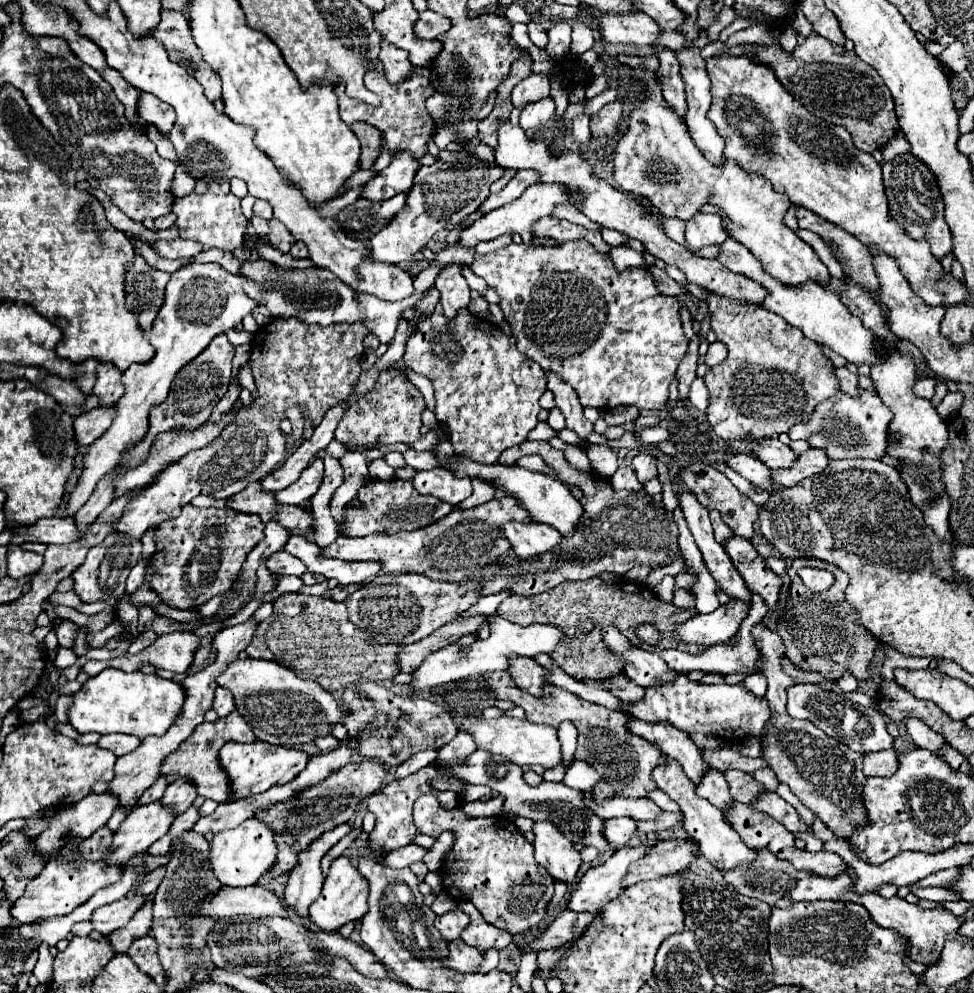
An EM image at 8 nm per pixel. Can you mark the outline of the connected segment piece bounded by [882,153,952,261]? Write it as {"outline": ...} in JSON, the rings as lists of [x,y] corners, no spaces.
{"outline":[[[912,153],[900,155],[894,161],[882,163],[882,173],[884,173],[890,219],[894,219],[912,239],[928,241],[932,255],[938,261],[942,261],[948,253],[952,253],[952,233],[944,221],[942,195],[934,175]]]}

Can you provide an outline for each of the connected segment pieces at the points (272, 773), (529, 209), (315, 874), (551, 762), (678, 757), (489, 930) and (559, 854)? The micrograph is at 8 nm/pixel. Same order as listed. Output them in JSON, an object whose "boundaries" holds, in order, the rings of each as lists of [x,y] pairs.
{"boundaries":[[[[256,741],[250,745],[242,745],[242,743],[226,743],[220,753],[218,753],[220,765],[226,771],[228,779],[230,779],[230,797],[228,801],[238,801],[242,797],[250,797],[256,793],[264,793],[268,791],[272,785],[284,785],[288,781],[292,781],[304,767],[308,761],[308,755],[304,751],[296,751],[296,749],[286,749],[280,745],[270,745],[264,741]]],[[[534,183],[516,201],[512,201],[512,203],[508,203],[504,207],[498,207],[498,209],[490,211],[488,215],[476,219],[472,223],[472,227],[462,231],[460,243],[464,243],[466,247],[474,247],[480,241],[490,241],[490,239],[496,239],[496,237],[500,237],[500,235],[510,231],[510,233],[520,233],[523,243],[532,245],[532,235],[530,235],[532,223],[536,223],[536,219],[540,219],[544,215],[550,215],[552,209],[556,205],[560,205],[560,203],[572,203],[572,199],[568,199],[568,195],[564,195],[564,191],[560,191],[560,187],[552,187],[548,183]]],[[[344,823],[344,825],[324,833],[320,839],[316,839],[316,843],[310,845],[308,851],[300,853],[300,865],[288,873],[290,877],[288,877],[288,885],[286,885],[282,901],[286,907],[294,909],[296,917],[302,919],[306,929],[312,929],[308,907],[320,895],[320,889],[324,883],[320,859],[334,843],[338,843],[350,831],[352,831],[352,827],[348,823]]],[[[464,717],[460,721],[460,729],[468,731],[476,745],[480,749],[500,753],[508,757],[516,765],[540,765],[544,769],[554,769],[558,765],[564,765],[562,751],[560,751],[560,741],[556,735],[556,729],[550,725],[536,725],[530,723],[528,719],[512,719],[512,717],[498,717],[498,719],[484,719],[484,717]]],[[[636,717],[628,721],[628,731],[632,731],[632,735],[648,739],[650,743],[656,743],[664,755],[680,763],[682,771],[690,781],[700,783],[708,765],[702,759],[700,747],[694,745],[688,733],[672,727],[670,723],[648,723]]],[[[461,901],[458,904],[458,908],[464,911],[470,916],[470,923],[468,927],[462,931],[460,939],[466,943],[466,945],[472,945],[472,947],[480,947],[480,951],[488,951],[488,949],[504,949],[510,945],[512,941],[512,935],[502,931],[502,929],[496,929],[494,925],[486,923],[482,919],[482,915],[476,909],[476,907],[470,901]]],[[[548,819],[536,821],[532,831],[536,861],[544,865],[554,879],[572,885],[582,865],[580,853],[574,849],[572,841],[566,839],[564,833]]]]}

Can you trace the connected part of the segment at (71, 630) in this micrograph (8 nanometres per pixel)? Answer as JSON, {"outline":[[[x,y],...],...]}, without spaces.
{"outline":[[[62,621],[56,629],[56,635],[58,635],[58,643],[60,647],[74,647],[74,639],[76,639],[76,631],[78,631],[78,625],[72,623],[72,621]]]}

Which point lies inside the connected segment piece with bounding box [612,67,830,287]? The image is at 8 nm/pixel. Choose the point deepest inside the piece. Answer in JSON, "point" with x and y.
{"point":[655,157]}

